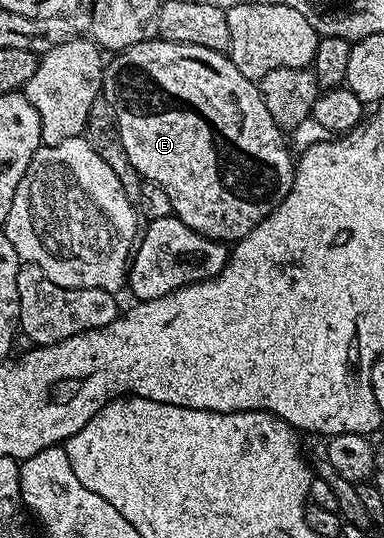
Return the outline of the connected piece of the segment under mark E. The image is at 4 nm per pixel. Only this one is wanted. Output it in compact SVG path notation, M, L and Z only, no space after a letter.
M153 39L150 41L138 42L117 52L104 66L104 80L102 82L102 97L109 106L114 107L116 126L122 139L122 147L130 159L130 163L140 172L144 181L153 181L166 191L166 195L172 204L173 214L186 223L196 233L202 233L206 237L211 237L214 241L221 243L235 243L240 238L245 237L250 230L258 227L282 199L292 186L292 175L294 172L294 157L288 154L288 149L284 146L285 134L279 125L274 123L270 111L266 111L266 103L262 99L257 82L246 79L238 67L234 67L231 57L215 49L198 47L197 45L183 45L177 41L165 41L163 39Z

